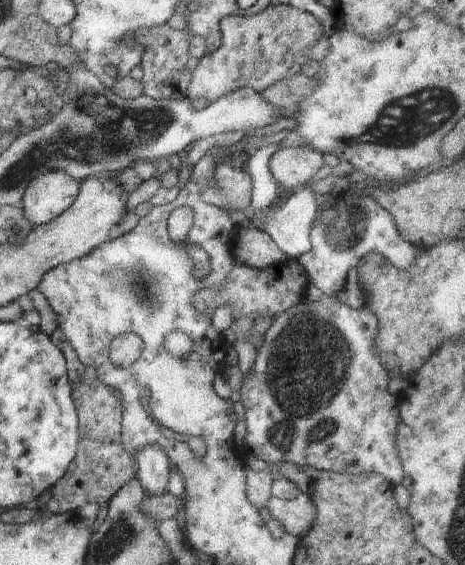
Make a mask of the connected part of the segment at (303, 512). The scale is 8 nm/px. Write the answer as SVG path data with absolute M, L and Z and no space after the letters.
M300 494L292 500L270 497L267 507L271 518L276 519L286 533L303 537L312 527L317 517L317 508L307 494Z

